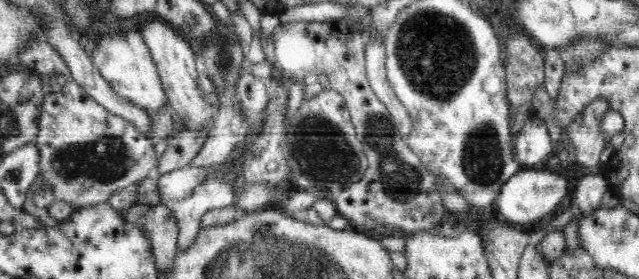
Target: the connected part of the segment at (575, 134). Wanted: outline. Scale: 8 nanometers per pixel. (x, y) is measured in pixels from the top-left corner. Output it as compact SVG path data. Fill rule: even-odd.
M598 97L568 127L569 139L576 148L576 160L592 170L599 167L599 157L605 140L600 134L599 125L601 117L608 110L612 109L607 99Z

